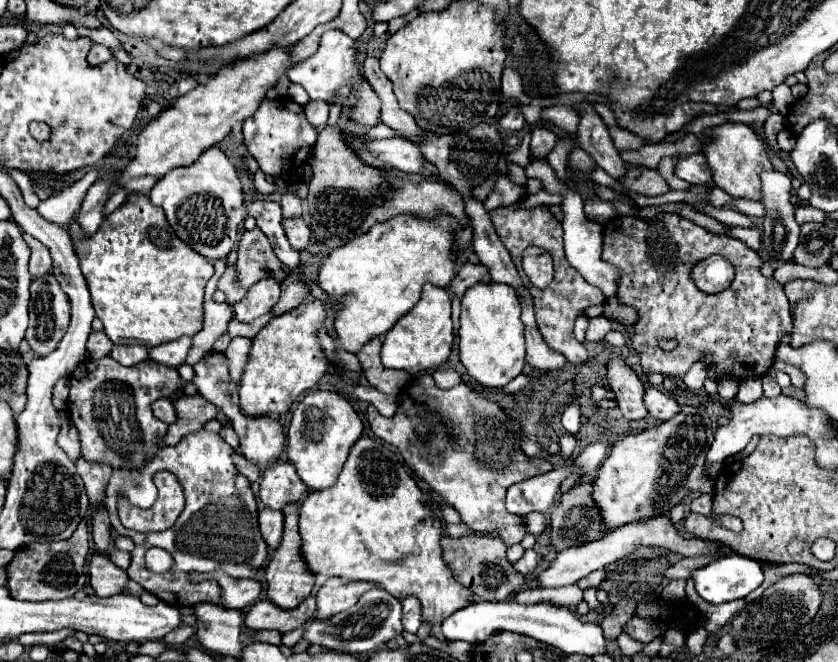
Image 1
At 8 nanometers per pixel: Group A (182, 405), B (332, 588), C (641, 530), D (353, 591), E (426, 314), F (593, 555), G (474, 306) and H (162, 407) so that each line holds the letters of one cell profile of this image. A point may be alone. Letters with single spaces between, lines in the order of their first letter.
A
B D
C F
E
G
H

